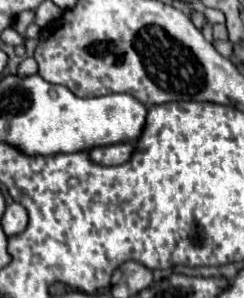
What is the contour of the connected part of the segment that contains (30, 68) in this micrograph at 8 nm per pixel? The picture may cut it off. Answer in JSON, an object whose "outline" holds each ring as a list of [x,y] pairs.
{"outline":[[[24,58],[22,64],[18,66],[18,76],[26,78],[26,76],[34,76],[38,72],[38,64],[34,58]]]}

